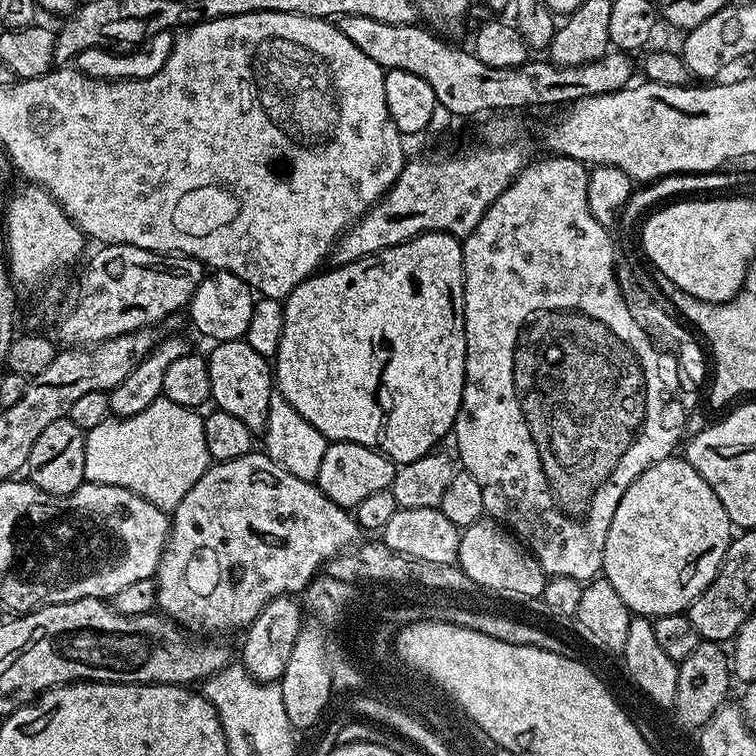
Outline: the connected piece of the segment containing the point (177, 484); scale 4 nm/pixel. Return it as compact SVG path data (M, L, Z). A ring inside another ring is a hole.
M163 398L150 402L142 414L98 422L98 426L85 432L84 449L87 483L122 486L165 510L175 510L180 505L210 463L204 416L195 408L178 406L178 402Z

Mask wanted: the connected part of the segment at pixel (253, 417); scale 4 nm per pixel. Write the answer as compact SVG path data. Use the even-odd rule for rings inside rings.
M244 339L216 342L206 359L210 370L211 403L219 411L234 414L246 422L253 434L263 433L267 426L267 412L274 393L274 368L269 357L258 354Z

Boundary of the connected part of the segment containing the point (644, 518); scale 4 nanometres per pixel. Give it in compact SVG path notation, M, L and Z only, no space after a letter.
M673 454L662 462L650 466L622 494L618 510L610 522L604 547L603 579L618 590L618 598L626 602L628 611L637 616L655 618L684 612L710 586L718 566L726 554L734 535L732 519L726 514L726 506L718 502L718 494L710 490L710 482L690 466L690 462Z

